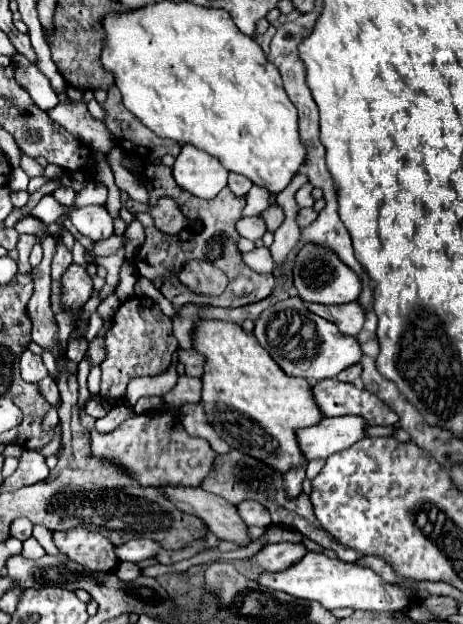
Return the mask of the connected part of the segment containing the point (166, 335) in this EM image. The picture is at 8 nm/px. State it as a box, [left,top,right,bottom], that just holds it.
[100,295,174,399]

